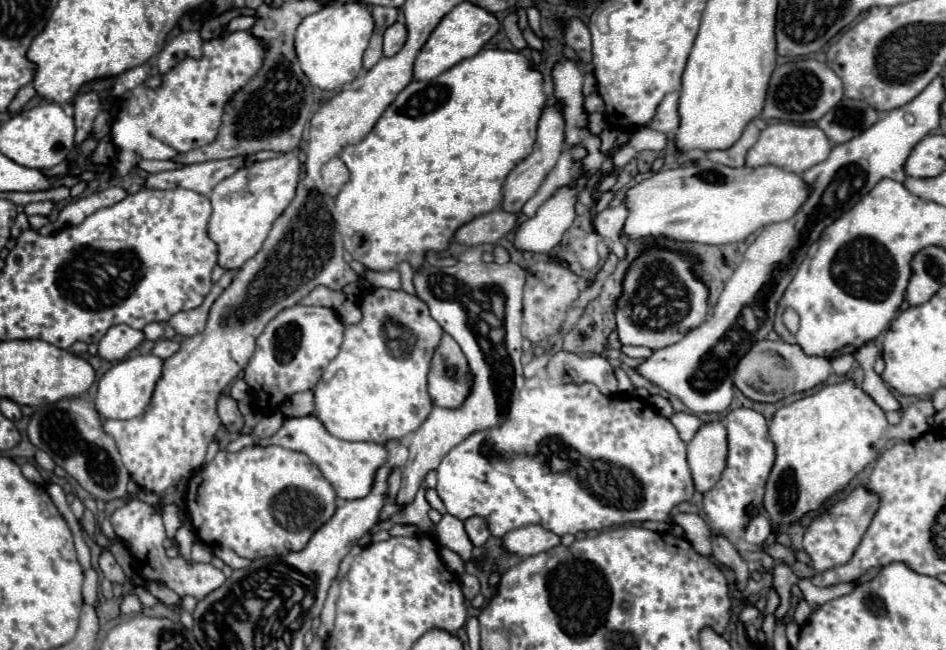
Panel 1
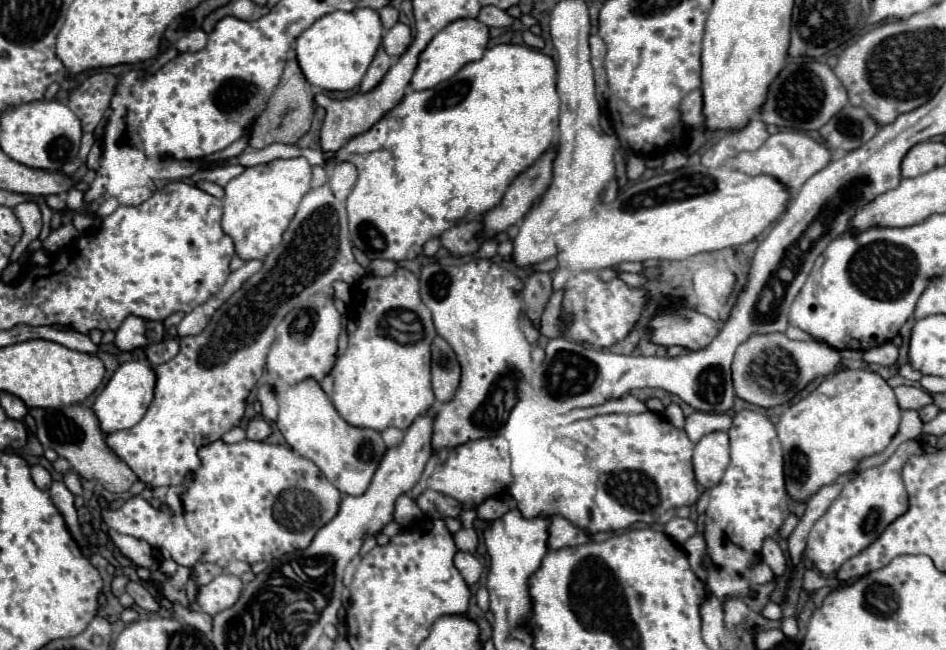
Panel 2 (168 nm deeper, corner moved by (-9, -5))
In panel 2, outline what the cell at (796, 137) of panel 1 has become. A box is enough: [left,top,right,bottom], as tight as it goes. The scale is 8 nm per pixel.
[726,131,832,193]

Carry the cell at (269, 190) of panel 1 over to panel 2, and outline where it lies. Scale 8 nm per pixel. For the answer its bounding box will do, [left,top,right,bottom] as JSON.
[222,157,312,261]

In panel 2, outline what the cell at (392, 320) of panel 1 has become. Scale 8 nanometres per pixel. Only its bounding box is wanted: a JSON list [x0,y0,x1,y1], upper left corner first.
[332,269,436,431]

